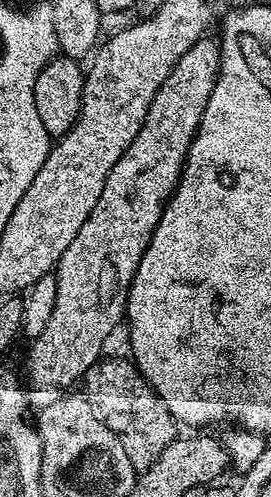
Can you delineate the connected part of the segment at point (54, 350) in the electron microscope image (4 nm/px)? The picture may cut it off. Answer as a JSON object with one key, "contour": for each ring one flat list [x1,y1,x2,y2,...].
{"contour":[[209,39,197,40,192,50,185,52,184,58,180,58,180,62,172,66,168,78,164,78,160,90,156,90,156,98,152,98,148,114,144,114,144,126,140,126,136,138,132,138,132,146,128,146,128,150,120,154,120,162,116,162,116,166,108,170,108,182,104,182,104,190,100,190,100,198,96,206,92,206,88,222,80,226,76,238,72,238,68,250,64,250,60,258,56,269,56,306,48,318,48,326,44,326,44,334,40,334,40,338,29,345,30,357,26,360,26,372,30,375,28,388,35,405,56,402,69,389,66,388,69,384,74,384,77,380,79,383,86,371,98,363,103,355,102,347,105,346,106,339,117,330,118,323,123,323,130,283,134,280,140,258,160,222,166,201,178,188,182,168,186,165,186,155,204,118,208,98,212,98,218,71,222,69,222,45,217,39]]}

